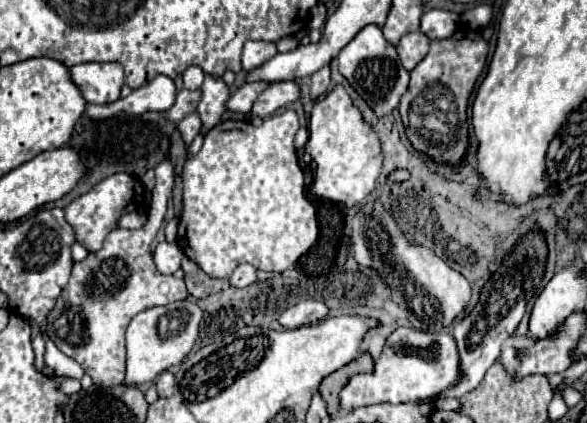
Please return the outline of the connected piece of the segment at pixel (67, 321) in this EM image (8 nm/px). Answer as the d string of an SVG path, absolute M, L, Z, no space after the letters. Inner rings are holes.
M163 158L155 166L155 190L153 190L153 204L149 208L147 224L139 230L125 230L125 228L113 230L105 238L105 244L99 252L89 254L83 262L77 262L73 266L69 284L65 286L65 290L57 298L57 306L49 314L49 338L57 344L57 348L63 354L67 354L75 362L79 362L79 366L85 370L85 374L91 376L95 386L119 386L119 384L123 384L123 378L125 378L125 330L127 330L133 316L137 316L139 312L143 312L147 308L167 306L171 302L187 298L185 282L175 278L175 276L159 274L155 264L153 264L151 250L149 250L149 246L151 246L151 242L153 242L153 238L155 238L155 234L161 228L161 222L165 218L167 198L173 190L173 178L175 178L175 174L171 168L171 160Z

